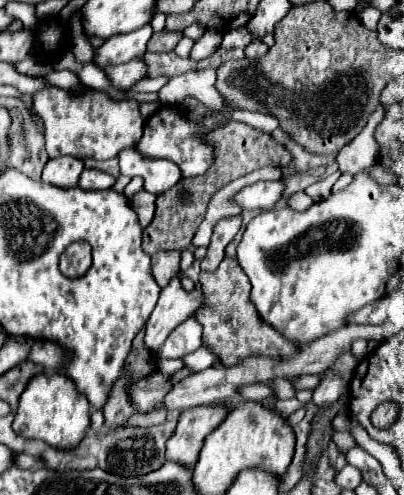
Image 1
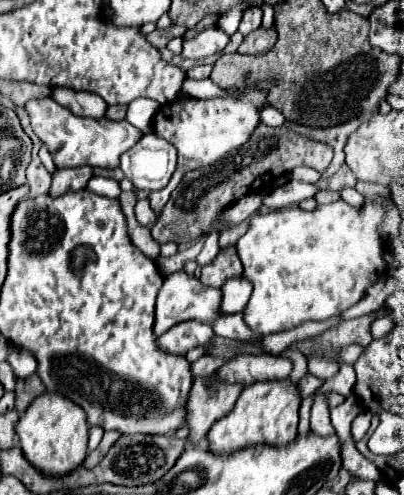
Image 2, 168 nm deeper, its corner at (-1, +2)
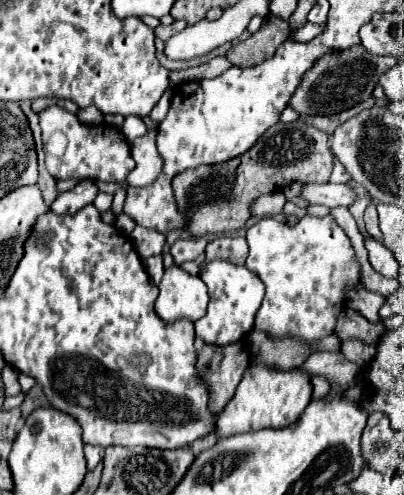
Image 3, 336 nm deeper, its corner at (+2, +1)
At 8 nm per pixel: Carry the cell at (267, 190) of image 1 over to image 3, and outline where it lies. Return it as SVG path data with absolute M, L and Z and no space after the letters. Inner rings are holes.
M306 185L304 199L308 199L312 205L326 205L330 209L334 207L350 207L356 201L356 191L348 185Z

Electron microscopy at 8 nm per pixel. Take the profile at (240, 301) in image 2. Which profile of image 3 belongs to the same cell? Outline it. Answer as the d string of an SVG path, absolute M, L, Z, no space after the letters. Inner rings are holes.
M224 259L204 263L204 267L200 269L200 277L208 287L210 303L208 313L200 321L196 321L196 335L214 345L228 345L244 339L254 327L254 317L264 297L264 283L260 281L260 277L248 267L240 267ZM228 293L236 293L236 299L232 299Z

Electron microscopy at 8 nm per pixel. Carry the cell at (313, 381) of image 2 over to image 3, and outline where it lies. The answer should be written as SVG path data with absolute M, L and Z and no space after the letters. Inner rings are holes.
M322 375L312 377L312 387L314 387L312 397L324 397L324 395L330 393L330 381L326 377L322 377Z

